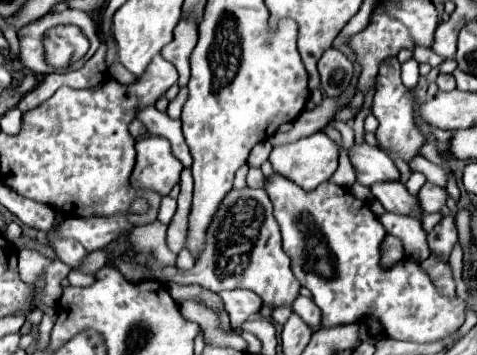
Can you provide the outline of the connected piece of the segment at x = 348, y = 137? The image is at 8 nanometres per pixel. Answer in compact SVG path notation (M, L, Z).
M335 119L330 121L330 125L340 131L343 140L343 146L348 154L349 149L355 142L353 128L349 124L341 121L336 121Z

